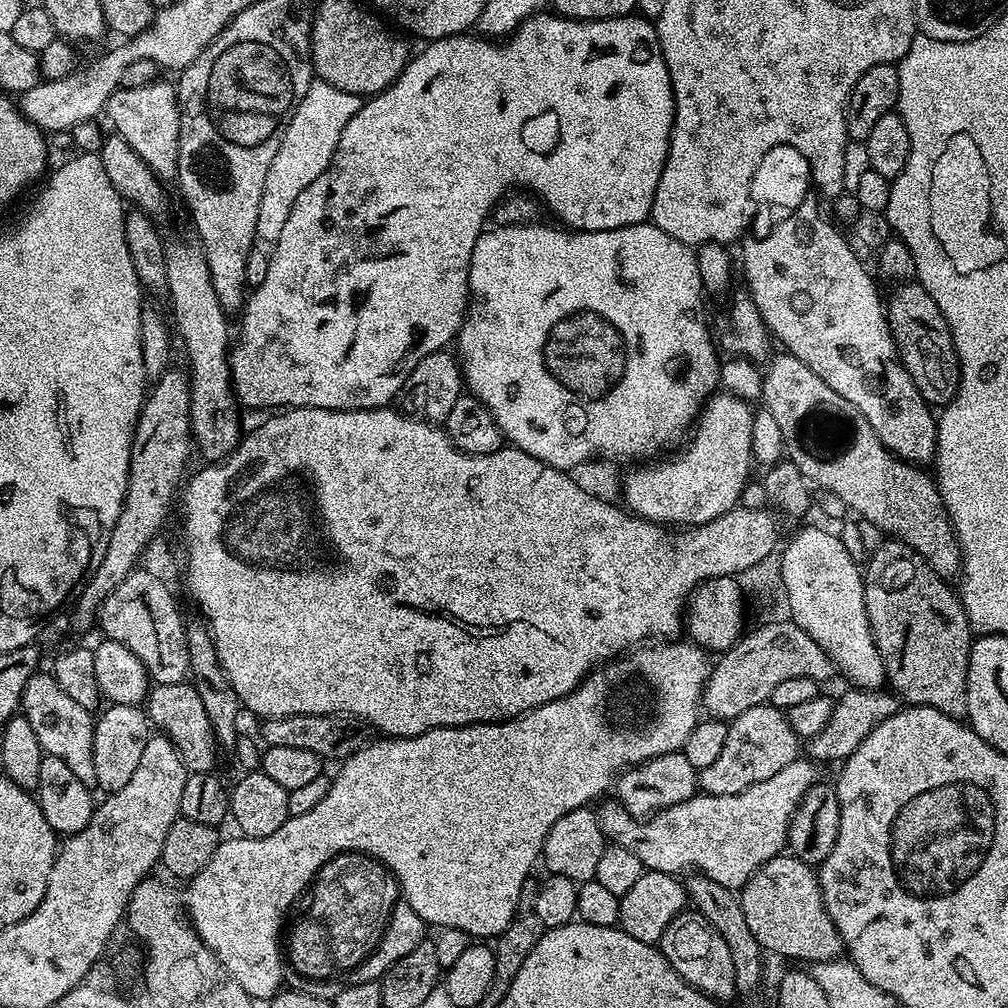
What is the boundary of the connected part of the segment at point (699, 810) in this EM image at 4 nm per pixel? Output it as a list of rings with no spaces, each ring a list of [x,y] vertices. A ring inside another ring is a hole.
[[[798,758],[790,762],[790,766],[778,770],[778,774],[766,778],[766,782],[754,782],[754,786],[746,786],[746,790],[738,794],[697,794],[644,819],[630,815],[619,802],[601,803],[601,808],[598,808],[600,829],[604,832],[605,841],[630,850],[630,854],[634,854],[649,872],[681,874],[680,872],[687,873],[691,870],[714,882],[722,882],[722,886],[739,890],[763,864],[785,851],[788,827],[796,813],[796,807],[802,802],[804,792],[817,783],[815,767],[817,765],[811,759]]]

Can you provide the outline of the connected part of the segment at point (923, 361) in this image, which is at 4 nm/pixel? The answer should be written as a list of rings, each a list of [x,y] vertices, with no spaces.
[[[900,282],[895,285],[892,297],[887,297],[886,311],[888,325],[896,343],[896,350],[904,369],[914,378],[922,398],[929,405],[943,406],[956,397],[960,385],[960,359],[956,356],[956,347],[950,334],[950,326],[938,310],[938,302],[926,294],[918,282]]]

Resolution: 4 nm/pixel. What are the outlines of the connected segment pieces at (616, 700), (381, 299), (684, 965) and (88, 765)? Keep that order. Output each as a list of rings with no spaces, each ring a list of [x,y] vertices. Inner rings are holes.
[[[656,642],[651,646],[637,646],[627,654],[611,662],[605,662],[589,672],[583,682],[570,694],[554,702],[546,702],[541,708],[532,708],[523,716],[515,716],[512,720],[501,720],[499,724],[467,724],[461,728],[431,728],[428,732],[417,736],[373,739],[365,744],[339,765],[340,773],[331,777],[332,785],[330,790],[326,790],[326,798],[322,798],[322,802],[318,802],[318,806],[314,806],[310,814],[289,816],[287,822],[278,826],[278,830],[274,830],[274,834],[266,838],[241,835],[240,840],[221,839],[218,850],[214,850],[214,858],[206,862],[206,866],[197,876],[187,881],[188,893],[185,891],[182,896],[186,915],[200,936],[200,941],[220,959],[224,969],[236,979],[242,990],[248,992],[253,1001],[271,1000],[281,991],[283,984],[280,983],[284,980],[284,968],[286,970],[285,961],[283,959],[280,961],[280,927],[284,924],[284,915],[291,910],[292,903],[303,894],[304,887],[306,892],[313,883],[320,868],[335,856],[344,853],[364,853],[387,867],[396,877],[403,903],[411,906],[422,917],[425,925],[436,924],[437,929],[457,928],[470,938],[499,936],[516,916],[516,909],[520,907],[522,886],[533,875],[532,867],[541,859],[544,839],[546,834],[550,834],[550,826],[554,826],[554,822],[558,822],[562,814],[570,814],[570,810],[591,805],[593,803],[591,800],[599,801],[601,799],[599,796],[607,788],[609,791],[617,777],[625,770],[658,758],[662,754],[681,751],[686,738],[690,738],[690,730],[694,730],[702,712],[704,683],[708,680],[710,663],[708,664],[709,657],[705,649],[691,642],[676,643],[680,642]]]
[[[541,10],[536,15],[522,21],[516,27],[515,32],[511,33],[503,42],[493,42],[491,39],[481,38],[479,35],[476,35],[477,37],[472,36],[473,34],[447,36],[441,40],[433,40],[425,43],[423,45],[424,49],[417,56],[415,53],[409,59],[404,71],[388,88],[385,88],[382,92],[377,92],[371,98],[365,99],[361,103],[358,114],[354,114],[354,118],[350,118],[350,122],[346,122],[346,130],[342,130],[342,138],[338,142],[336,153],[332,155],[332,164],[322,174],[318,174],[318,178],[314,178],[314,182],[310,182],[310,186],[306,186],[306,190],[302,190],[302,195],[298,198],[298,202],[294,202],[294,210],[290,210],[290,218],[286,218],[286,227],[283,228],[282,234],[278,234],[278,238],[274,242],[273,248],[276,249],[273,250],[272,256],[270,252],[267,257],[268,269],[262,278],[262,282],[251,289],[250,295],[244,301],[244,307],[238,316],[238,319],[240,319],[240,341],[237,344],[235,341],[234,347],[230,352],[232,390],[236,394],[237,401],[245,409],[247,409],[246,407],[272,408],[268,410],[329,408],[339,412],[349,412],[350,410],[362,410],[363,408],[389,407],[401,395],[410,370],[414,370],[414,366],[418,366],[418,362],[422,362],[422,358],[426,358],[426,354],[434,354],[447,349],[449,347],[448,343],[451,340],[453,343],[457,339],[459,330],[464,324],[464,313],[469,311],[470,308],[468,271],[470,270],[470,258],[474,254],[474,246],[478,242],[480,233],[485,231],[486,225],[489,223],[487,220],[490,220],[490,217],[495,213],[500,201],[513,190],[520,189],[525,193],[531,194],[543,207],[545,204],[561,220],[557,220],[561,225],[577,232],[601,232],[602,230],[625,228],[631,224],[645,223],[652,215],[654,194],[658,190],[658,182],[662,178],[662,170],[670,150],[670,134],[672,133],[672,123],[676,113],[676,103],[672,93],[672,79],[660,49],[660,39],[656,33],[656,25],[651,19],[643,20],[642,17],[636,15],[611,16],[609,20],[578,20],[571,16],[561,16],[548,10]]]
[[[679,912],[666,926],[658,947],[660,953],[670,962],[670,966],[674,966],[676,973],[699,992],[721,1002],[727,1002],[731,996],[737,995],[734,958],[730,958],[730,946],[726,946],[726,938],[722,938],[722,934],[718,934],[714,926],[710,926],[710,922],[701,912]]]
[[[44,670],[35,672],[30,682],[26,682],[20,706],[22,715],[28,719],[34,735],[38,737],[40,749],[54,758],[62,758],[62,762],[66,762],[66,766],[70,766],[70,771],[78,777],[78,782],[95,785],[93,713],[78,706],[70,694],[56,685],[55,676]]]

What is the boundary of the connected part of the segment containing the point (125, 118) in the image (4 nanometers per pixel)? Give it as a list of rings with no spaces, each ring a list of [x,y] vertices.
[[[157,78],[152,84],[137,89],[117,88],[108,100],[106,116],[112,119],[111,127],[159,177],[172,178],[178,162],[180,106],[177,85],[163,84],[163,79]]]

